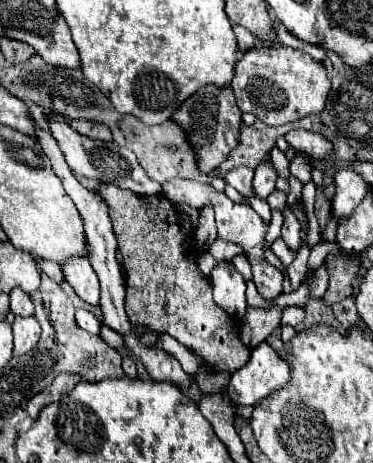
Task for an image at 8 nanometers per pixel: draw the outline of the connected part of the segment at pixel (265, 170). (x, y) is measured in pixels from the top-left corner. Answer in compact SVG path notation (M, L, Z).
M264 159L258 167L256 167L256 175L254 175L254 191L260 199L268 199L268 195L276 189L276 179L278 179L278 171L274 169L272 159Z

